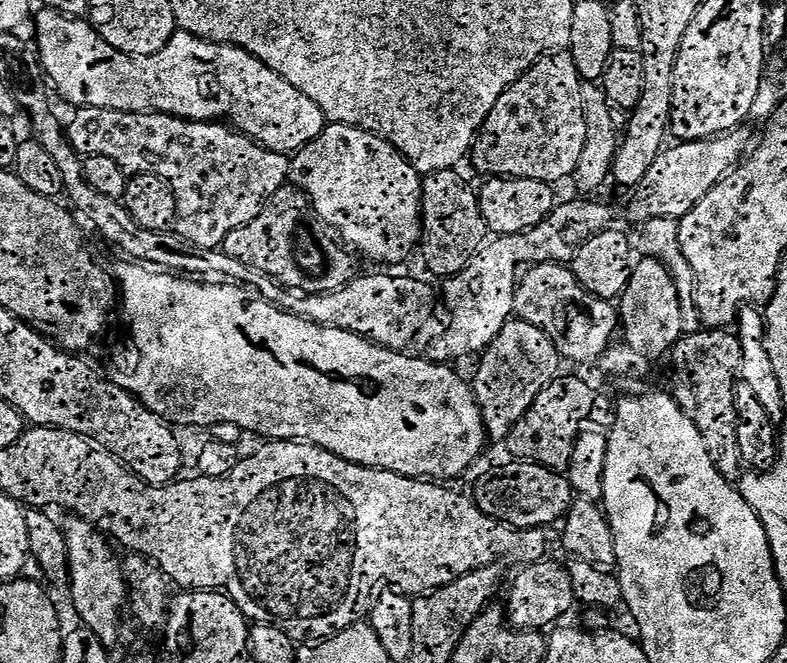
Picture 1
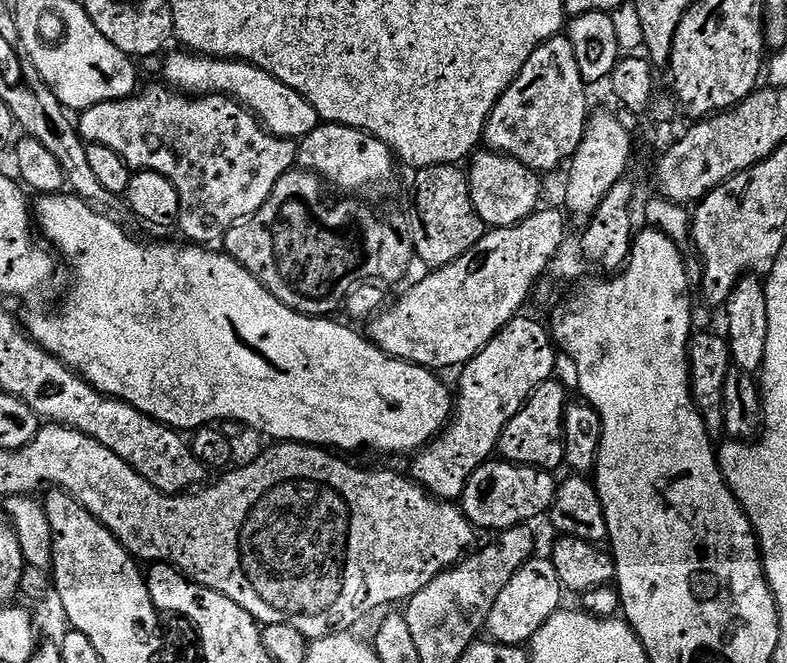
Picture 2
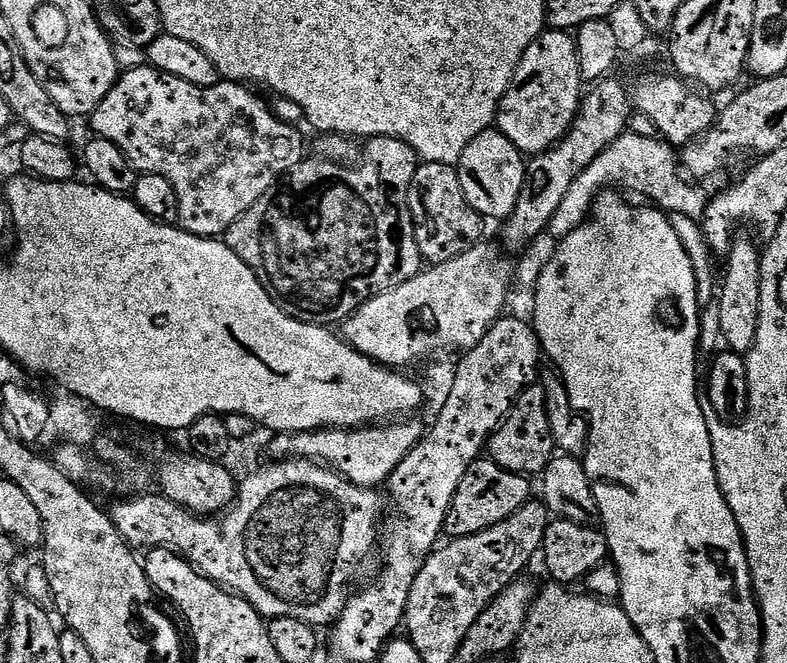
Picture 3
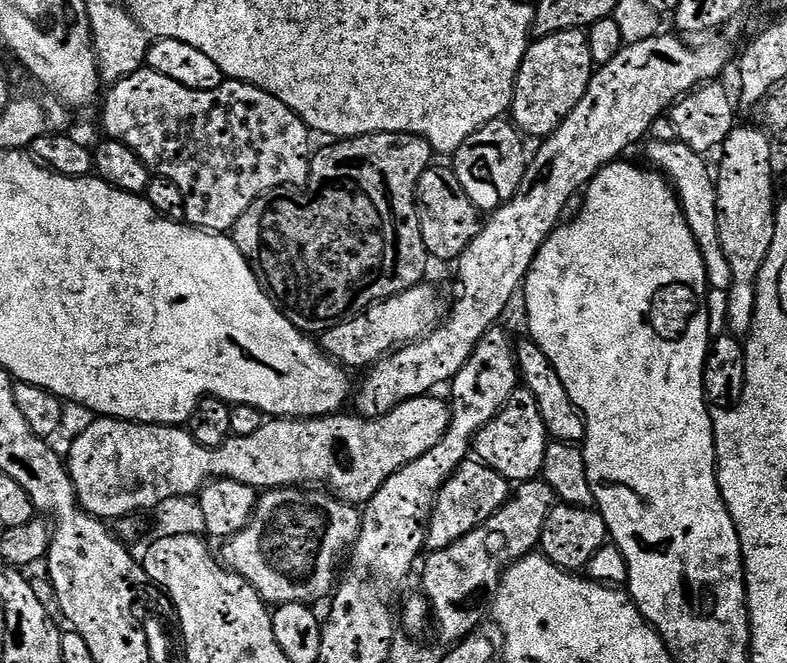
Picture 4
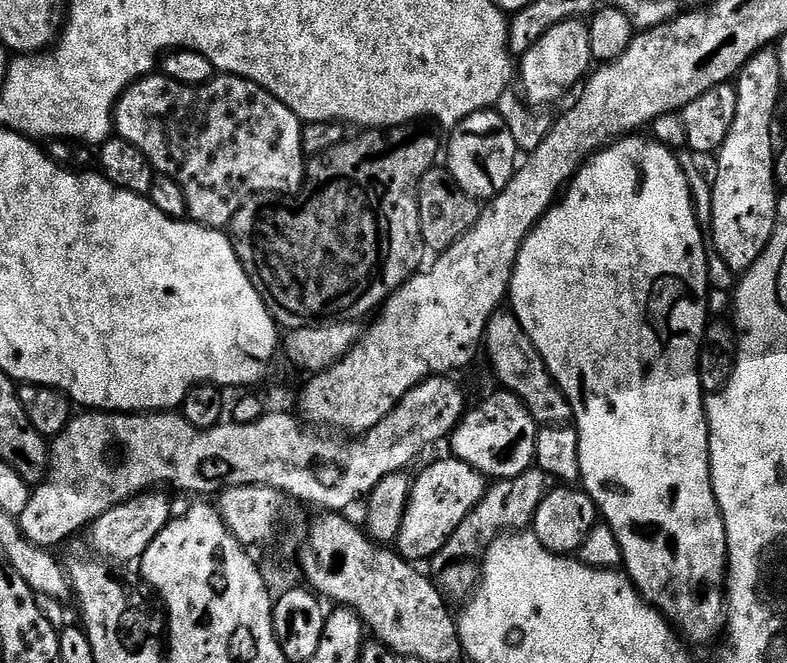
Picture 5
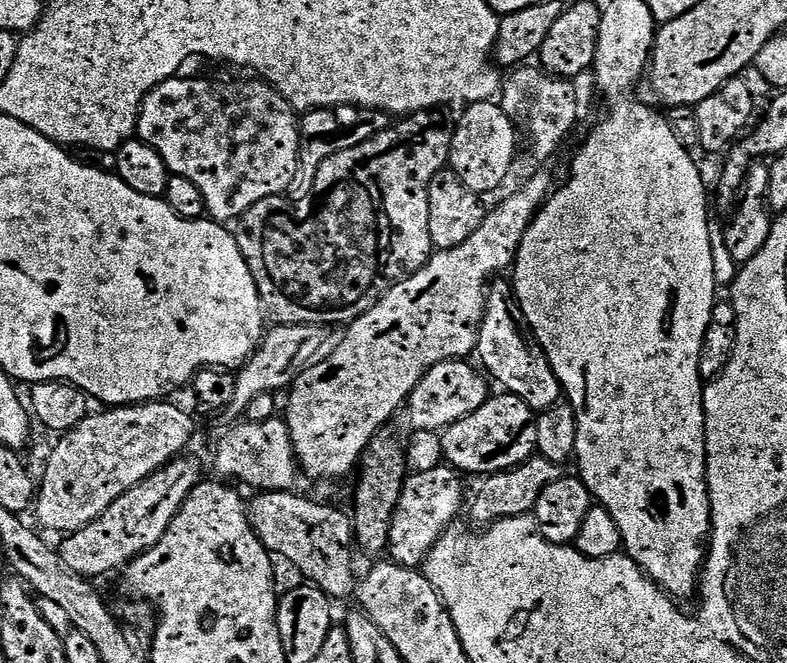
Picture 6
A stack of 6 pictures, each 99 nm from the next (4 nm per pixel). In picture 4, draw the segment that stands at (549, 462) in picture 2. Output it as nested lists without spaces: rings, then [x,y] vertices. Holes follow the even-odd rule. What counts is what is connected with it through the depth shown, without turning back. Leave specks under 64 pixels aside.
[[[517,386],[514,394],[504,403],[496,417],[474,438],[474,456],[490,470],[502,474],[510,482],[535,480],[543,473],[544,454],[550,443],[542,414],[538,414],[538,402],[534,394],[523,386]]]

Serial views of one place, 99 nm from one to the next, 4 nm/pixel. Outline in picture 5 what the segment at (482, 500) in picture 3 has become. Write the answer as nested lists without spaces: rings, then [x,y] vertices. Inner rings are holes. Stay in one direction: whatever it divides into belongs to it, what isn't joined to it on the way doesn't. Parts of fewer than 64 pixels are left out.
[[[455,458],[436,460],[412,481],[412,493],[402,518],[400,533],[394,541],[399,555],[409,562],[431,561],[442,546],[458,530],[460,523],[478,506],[486,491],[486,478],[474,466]]]

